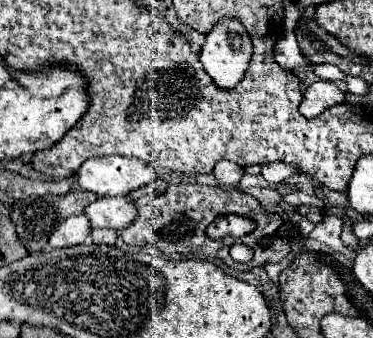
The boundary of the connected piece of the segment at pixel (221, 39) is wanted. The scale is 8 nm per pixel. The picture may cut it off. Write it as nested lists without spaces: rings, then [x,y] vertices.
[[[224,18],[212,28],[212,32],[206,34],[206,42],[200,50],[200,62],[204,66],[204,72],[212,78],[214,86],[218,86],[222,90],[230,90],[242,80],[242,76],[250,64],[250,54],[252,54],[252,42],[250,42],[244,26],[240,22],[234,22],[232,18]]]

